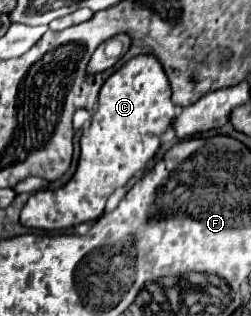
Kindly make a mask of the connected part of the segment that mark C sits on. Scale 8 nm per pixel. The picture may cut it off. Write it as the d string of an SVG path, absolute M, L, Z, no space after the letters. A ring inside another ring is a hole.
M138 55L126 61L100 89L98 109L92 115L90 127L80 137L76 173L58 189L30 195L20 213L20 223L32 229L60 231L98 219L104 213L108 197L154 157L160 135L170 127L172 119L174 103L170 101L170 83L162 65L152 55Z

